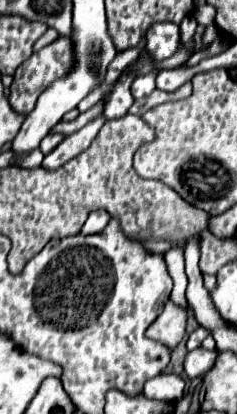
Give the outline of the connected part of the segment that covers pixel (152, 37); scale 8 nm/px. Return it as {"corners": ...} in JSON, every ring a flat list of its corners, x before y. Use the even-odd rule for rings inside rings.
{"corners":[[159,22,153,24,147,32,147,50,153,54,155,60,171,58,181,48,181,32,179,26,173,22]]}

